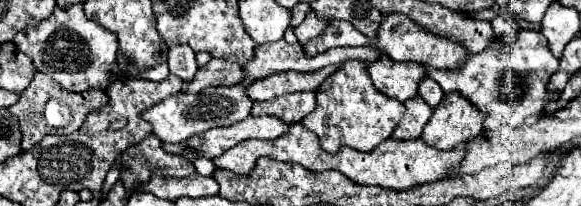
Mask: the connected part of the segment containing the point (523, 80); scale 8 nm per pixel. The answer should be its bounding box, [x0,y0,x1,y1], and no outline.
[425,30,557,130]

